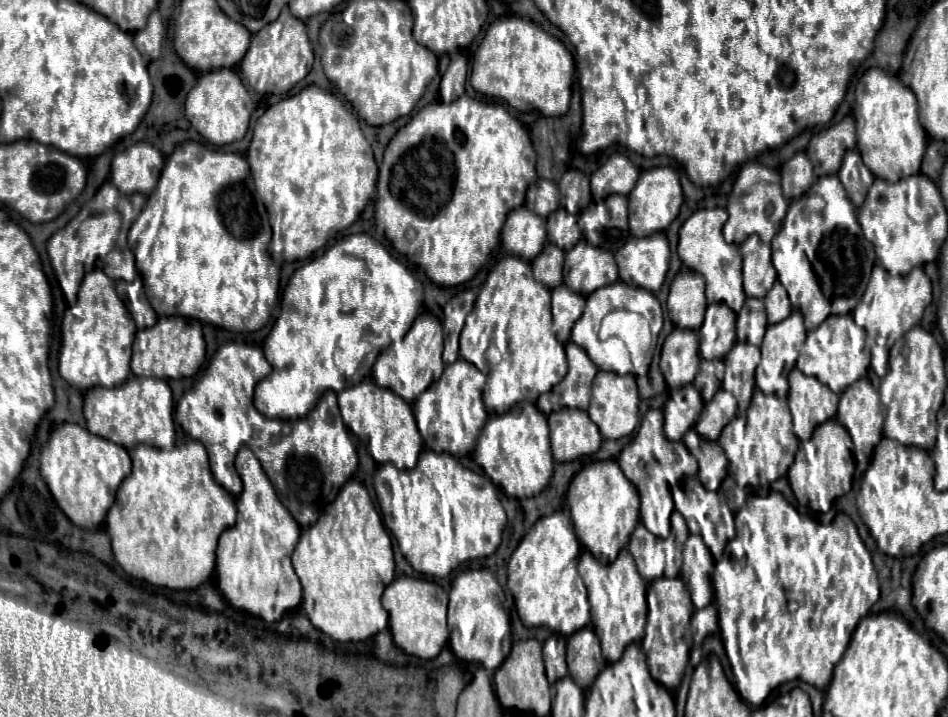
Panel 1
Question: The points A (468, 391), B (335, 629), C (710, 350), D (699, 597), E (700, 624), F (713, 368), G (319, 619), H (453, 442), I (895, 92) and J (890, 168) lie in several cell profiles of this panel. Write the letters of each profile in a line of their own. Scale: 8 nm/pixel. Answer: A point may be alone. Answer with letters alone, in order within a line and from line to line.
A H
B G
C
D
E
F
I J

